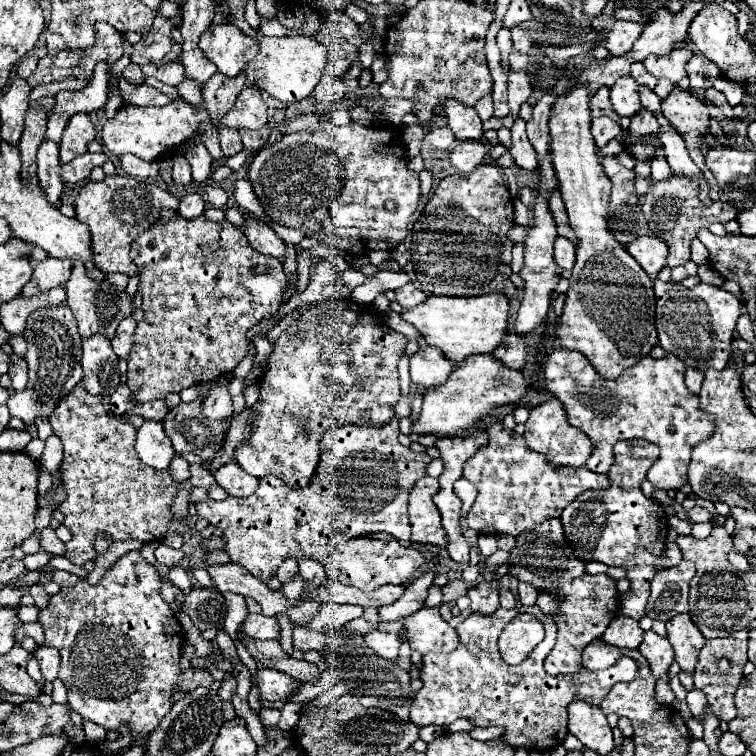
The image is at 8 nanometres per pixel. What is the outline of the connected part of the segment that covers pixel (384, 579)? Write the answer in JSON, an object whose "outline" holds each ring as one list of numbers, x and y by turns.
{"outline":[[384,532,364,536,364,538,354,538,342,544,336,552,326,556,322,560,322,566,328,574,328,578,338,580,348,586,356,586,360,590,374,590,384,584,406,584,408,578,422,566,424,558,418,550,398,546,398,542]]}

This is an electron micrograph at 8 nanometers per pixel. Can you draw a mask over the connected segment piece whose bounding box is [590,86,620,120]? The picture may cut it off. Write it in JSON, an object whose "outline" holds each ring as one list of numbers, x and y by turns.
{"outline":[[600,88,592,98,590,98,590,108,600,108,602,112,604,112,604,116,608,116,608,118,612,118,612,120,620,120,618,116,616,116,616,112,612,112,612,104,610,104,610,100,608,100,608,92,610,92,610,88]]}

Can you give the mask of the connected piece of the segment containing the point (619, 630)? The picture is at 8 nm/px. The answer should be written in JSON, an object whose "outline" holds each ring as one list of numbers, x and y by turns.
{"outline":[[618,614,612,620,612,624,608,624,608,628,600,636,600,640,610,644,610,646,620,646,620,648,636,650,640,646,642,634,644,634,644,630,640,628,640,624,636,620,630,620,628,616]]}

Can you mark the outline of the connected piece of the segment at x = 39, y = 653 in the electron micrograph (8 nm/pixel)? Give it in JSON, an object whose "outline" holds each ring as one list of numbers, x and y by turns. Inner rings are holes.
{"outline":[[40,646,36,650,36,658,40,662,40,670,44,674,46,680,54,680,58,676,58,666,60,666,60,652,56,652,56,648,52,646]]}

